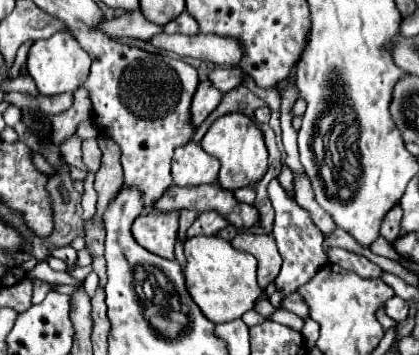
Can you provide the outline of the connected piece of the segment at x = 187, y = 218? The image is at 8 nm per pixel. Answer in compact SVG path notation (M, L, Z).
M181 210L181 218L179 218L179 224L181 224L181 228L179 228L179 236L181 236L181 242L185 242L187 238L185 238L185 232L187 232L187 228L193 224L193 220L197 218L197 212L191 212L191 210Z

